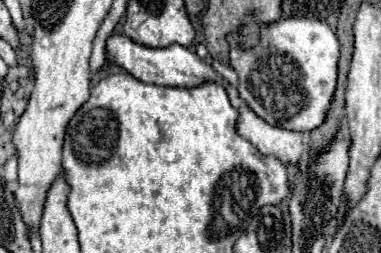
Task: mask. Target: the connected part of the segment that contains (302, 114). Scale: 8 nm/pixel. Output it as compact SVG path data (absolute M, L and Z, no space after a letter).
M310 17L280 19L262 29L260 43L252 49L240 47L240 37L228 37L232 45L230 67L238 73L240 97L260 115L266 123L292 129L312 131L324 123L330 99L336 87L336 65L340 45L334 31Z

